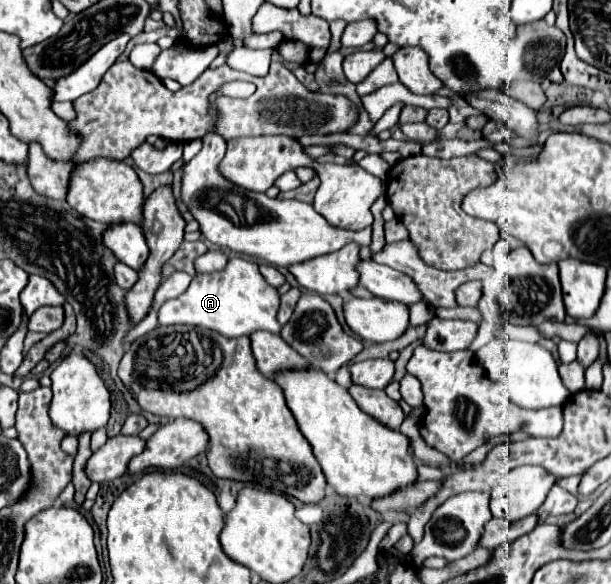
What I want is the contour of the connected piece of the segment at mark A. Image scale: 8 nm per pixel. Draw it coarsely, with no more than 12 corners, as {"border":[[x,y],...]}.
{"border":[[235,256],[163,302],[161,326],[281,332],[277,288]]}

